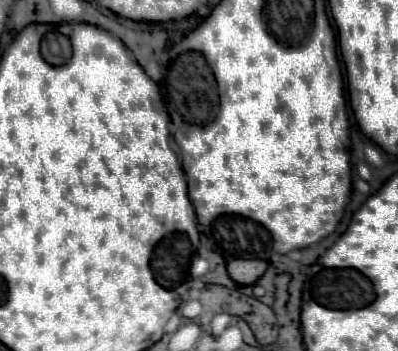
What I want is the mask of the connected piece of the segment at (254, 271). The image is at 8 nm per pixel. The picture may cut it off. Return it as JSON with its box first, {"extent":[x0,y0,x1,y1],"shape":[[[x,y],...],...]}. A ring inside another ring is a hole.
{"extent":[228,259,268,285],"shape":[[[232,259],[228,263],[230,277],[240,285],[252,285],[258,277],[264,275],[268,263],[262,259]]]}

